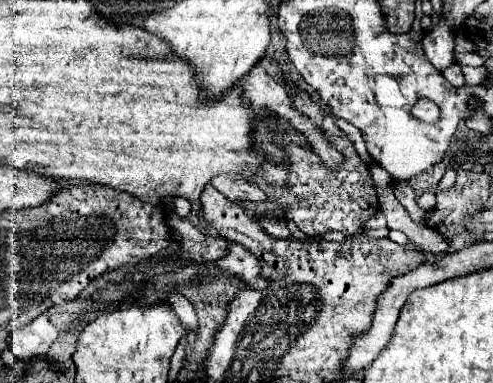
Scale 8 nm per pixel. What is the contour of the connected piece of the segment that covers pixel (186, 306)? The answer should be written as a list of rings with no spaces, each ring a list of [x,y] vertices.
[[[171,292],[169,300],[171,300],[171,306],[173,306],[181,326],[187,326],[187,328],[191,328],[193,334],[197,334],[199,324],[197,324],[197,312],[195,312],[193,304],[183,294],[179,294],[179,292]]]

